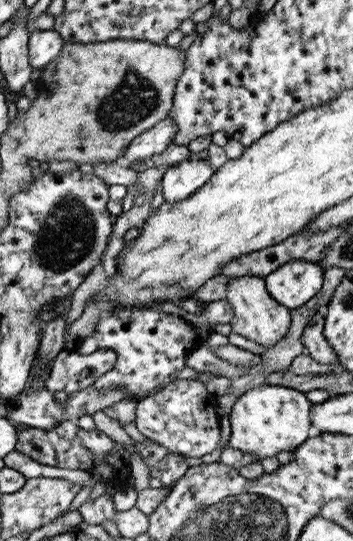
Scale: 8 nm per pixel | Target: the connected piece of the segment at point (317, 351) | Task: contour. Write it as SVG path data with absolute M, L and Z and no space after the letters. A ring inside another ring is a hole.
M319 312L314 314L304 329L301 341L305 346L306 354L309 354L314 361L328 365L328 363L336 363L337 355L324 338L324 323L324 314Z

